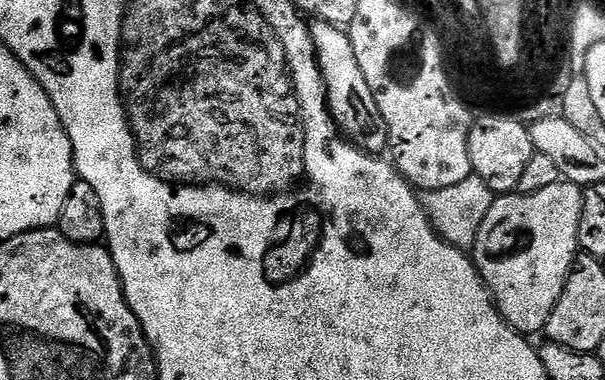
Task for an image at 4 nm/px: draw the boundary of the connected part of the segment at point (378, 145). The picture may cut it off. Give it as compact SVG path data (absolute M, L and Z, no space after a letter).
M316 20L310 31L320 76L324 79L324 94L337 125L356 147L373 154L383 153L388 146L388 131L382 122L382 114L378 114L374 94L370 94L370 86L366 86L366 78L362 78L362 70L358 70L358 58L354 58L354 46L350 46L347 31L324 20Z

